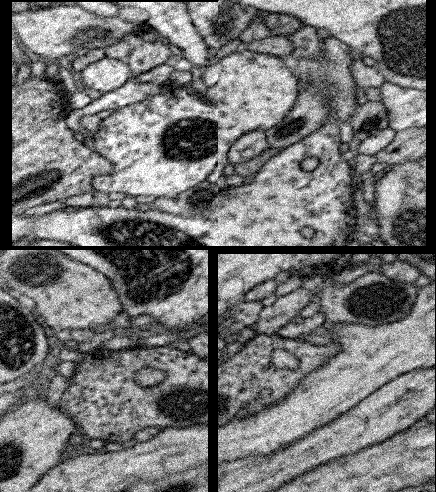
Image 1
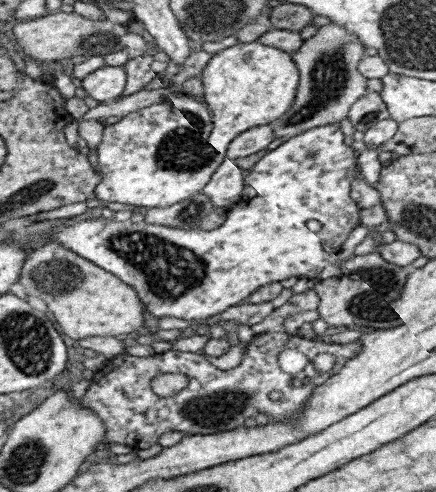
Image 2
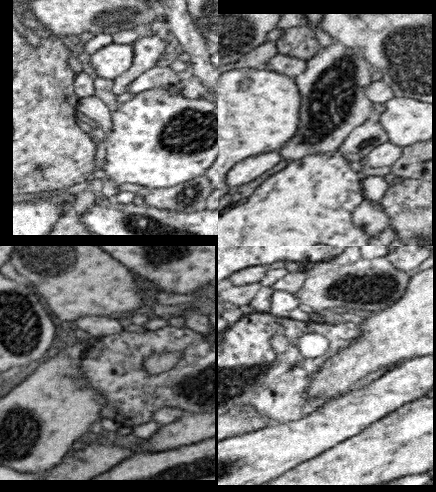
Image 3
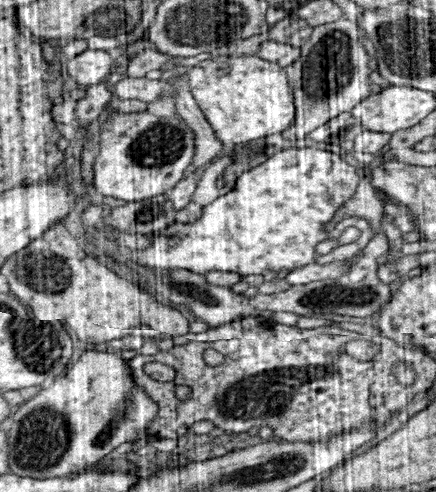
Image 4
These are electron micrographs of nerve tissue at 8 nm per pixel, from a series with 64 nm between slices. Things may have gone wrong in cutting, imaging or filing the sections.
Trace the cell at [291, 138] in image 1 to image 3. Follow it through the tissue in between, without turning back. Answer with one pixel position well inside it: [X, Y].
[332, 101]

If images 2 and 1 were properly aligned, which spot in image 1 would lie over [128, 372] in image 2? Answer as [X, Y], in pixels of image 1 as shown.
[110, 366]

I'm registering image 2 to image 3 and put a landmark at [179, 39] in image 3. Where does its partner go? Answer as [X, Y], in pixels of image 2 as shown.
[158, 40]

